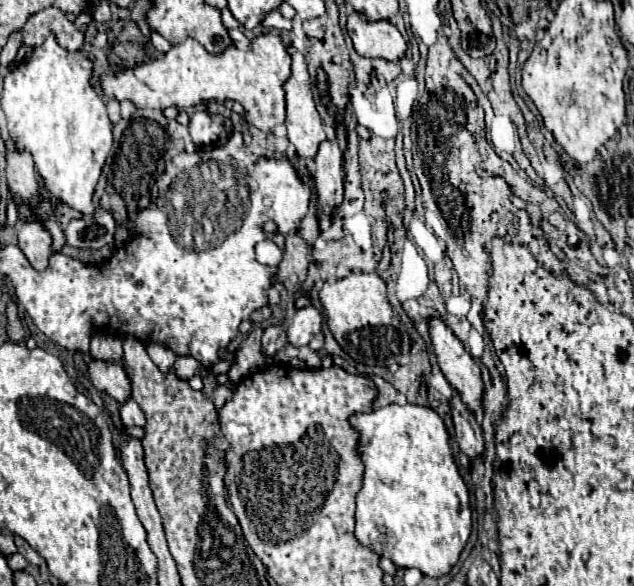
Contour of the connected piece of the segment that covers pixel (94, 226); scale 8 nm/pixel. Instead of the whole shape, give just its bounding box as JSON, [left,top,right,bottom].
[65,211,115,249]

